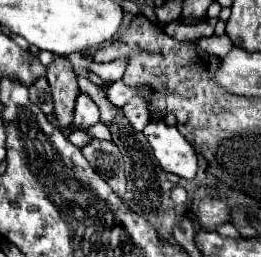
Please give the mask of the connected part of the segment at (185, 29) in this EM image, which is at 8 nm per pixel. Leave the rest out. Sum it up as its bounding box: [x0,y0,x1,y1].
[163,21,213,43]

